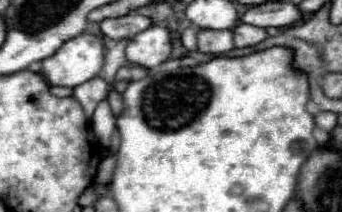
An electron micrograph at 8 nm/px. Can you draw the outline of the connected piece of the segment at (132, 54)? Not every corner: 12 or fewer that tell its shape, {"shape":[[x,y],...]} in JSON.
{"shape":[[149,26],[135,34],[131,64],[159,66],[171,54],[169,30]]}

